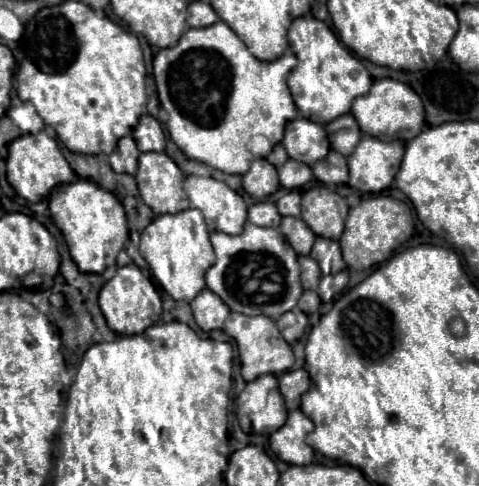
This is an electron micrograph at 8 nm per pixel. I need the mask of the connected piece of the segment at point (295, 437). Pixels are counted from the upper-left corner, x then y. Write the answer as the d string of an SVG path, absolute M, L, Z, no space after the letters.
M300 410L290 412L286 424L270 434L270 450L288 464L310 464L314 450L304 442L304 438L312 428L312 420L308 420Z

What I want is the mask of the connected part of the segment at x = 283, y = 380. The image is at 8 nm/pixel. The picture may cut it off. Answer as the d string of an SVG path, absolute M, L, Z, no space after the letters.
M304 368L300 370L288 370L280 378L280 392L286 400L286 408L294 410L300 408L300 396L310 388L310 378Z

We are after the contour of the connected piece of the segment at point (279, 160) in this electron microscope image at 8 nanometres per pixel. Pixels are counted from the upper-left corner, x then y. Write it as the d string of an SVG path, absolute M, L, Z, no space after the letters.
M278 144L278 146L274 146L274 150L266 156L266 160L270 160L270 164L274 164L276 168L280 168L286 160L288 160L288 156L286 156L286 150L282 148L282 144Z

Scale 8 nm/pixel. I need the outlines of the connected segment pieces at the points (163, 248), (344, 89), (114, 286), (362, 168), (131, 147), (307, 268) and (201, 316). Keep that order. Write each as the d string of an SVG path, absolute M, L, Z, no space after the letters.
M188 208L178 214L156 216L140 238L140 254L150 264L154 278L174 298L190 302L204 286L204 274L214 264L214 248L202 212Z
M300 16L288 30L288 42L298 58L298 66L288 74L288 86L302 118L318 124L350 112L350 104L370 90L372 78L364 64L336 38L336 34L314 16Z
M136 264L118 268L118 274L108 280L100 290L100 310L106 316L108 326L116 334L132 336L144 332L150 324L156 324L162 314L162 298L153 281L140 272Z
M362 136L358 148L348 156L350 186L360 192L378 194L390 188L402 160L402 142L384 142L374 136Z
M124 136L124 138L120 138L118 148L108 156L108 160L110 160L110 166L116 172L134 174L136 168L138 168L138 156L140 156L140 150L136 148L134 138L132 136Z
M300 256L298 258L300 262L300 270L302 270L302 286L306 290L316 290L318 288L318 282L320 282L320 268L318 268L318 262L310 256Z
M204 288L190 302L190 308L194 312L196 324L206 332L222 328L226 316L230 314L230 308L226 308L226 304L222 304L222 300L218 300L218 296L214 296L214 292L210 292L208 288Z

